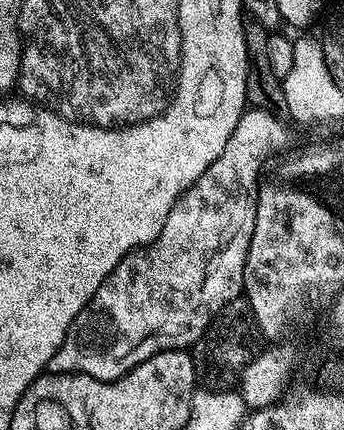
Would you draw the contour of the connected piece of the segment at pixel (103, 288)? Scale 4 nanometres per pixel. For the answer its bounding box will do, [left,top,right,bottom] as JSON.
[47,107,288,380]

